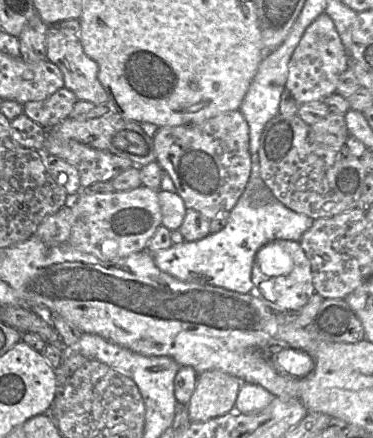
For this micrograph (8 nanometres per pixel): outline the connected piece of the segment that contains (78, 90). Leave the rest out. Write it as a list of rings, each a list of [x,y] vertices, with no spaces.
[[[70,19],[48,25],[46,36],[46,59],[54,63],[62,72],[64,87],[71,90],[78,100],[100,105],[108,103],[108,94],[98,79],[98,64],[88,57],[80,39],[79,19]]]

